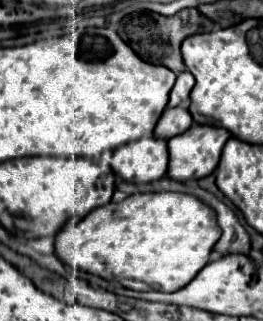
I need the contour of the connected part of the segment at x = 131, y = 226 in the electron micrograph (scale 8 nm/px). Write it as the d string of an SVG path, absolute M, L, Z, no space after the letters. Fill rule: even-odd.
M136 193L126 197L122 203L102 205L76 225L66 223L54 237L54 251L62 263L72 269L80 269L98 275L106 281L118 281L122 287L132 291L162 291L170 293L182 289L194 275L210 261L214 243L220 239L220 227L216 213L192 195L178 193Z

